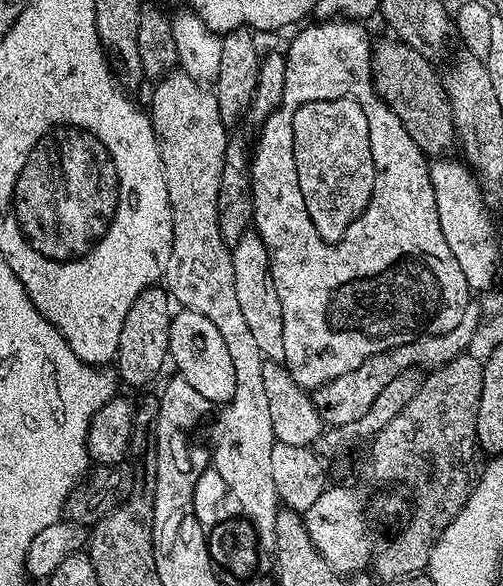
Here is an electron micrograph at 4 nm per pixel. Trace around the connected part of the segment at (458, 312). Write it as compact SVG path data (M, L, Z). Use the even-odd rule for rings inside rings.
M318 20L313 23L315 26L303 25L298 35L290 42L290 47L284 50L286 56L286 67L284 68L284 92L278 101L278 106L268 115L265 122L261 123L258 136L260 142L252 146L252 153L249 155L250 162L250 183L248 189L254 201L254 221L253 229L258 231L258 235L264 240L268 248L270 257L270 275L272 284L276 284L276 296L280 296L280 316L284 316L284 365L290 374L300 384L302 389L313 392L326 382L331 382L336 376L344 376L364 360L376 356L380 352L390 350L394 346L403 346L406 342L412 342L415 338L423 337L427 334L447 334L464 320L464 312L472 305L472 291L468 280L464 280L464 272L460 272L460 264L456 264L456 256L452 256L452 248L448 248L448 240L444 240L444 232L440 232L440 216L436 216L436 192L432 192L432 180L430 179L430 162L422 149L408 136L408 128L384 104L374 91L374 83L370 81L370 55L372 53L372 41L370 34L365 30L363 23L358 20ZM337 98L354 98L360 108L364 108L364 116L368 116L368 140L372 148L372 164L374 165L374 191L370 197L368 208L355 220L344 232L344 236L339 242L326 242L316 232L312 220L308 216L308 208L304 208L304 192L300 192L300 184L296 176L296 156L294 155L294 145L292 144L292 120L296 112L304 104L315 102L316 100L336 100Z

